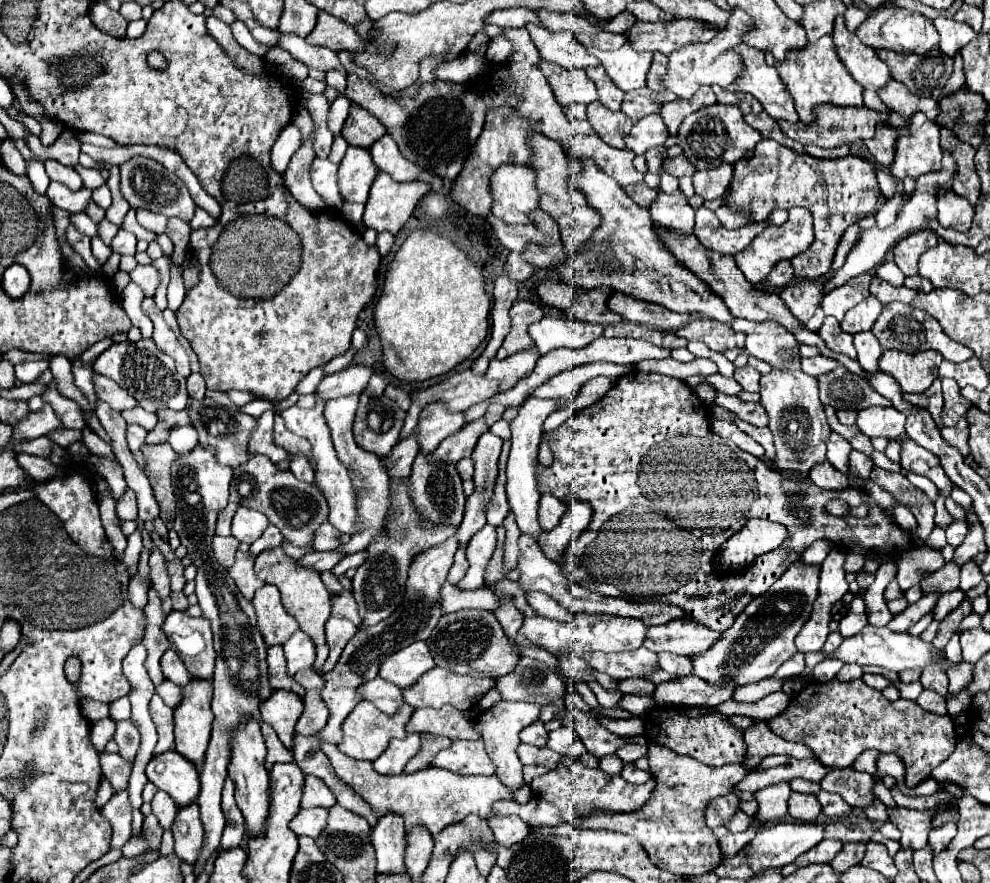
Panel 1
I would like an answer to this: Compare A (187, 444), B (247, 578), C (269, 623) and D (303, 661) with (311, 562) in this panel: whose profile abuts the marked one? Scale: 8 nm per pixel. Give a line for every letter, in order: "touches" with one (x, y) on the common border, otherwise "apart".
A: apart
B: apart
C: apart
D: apart

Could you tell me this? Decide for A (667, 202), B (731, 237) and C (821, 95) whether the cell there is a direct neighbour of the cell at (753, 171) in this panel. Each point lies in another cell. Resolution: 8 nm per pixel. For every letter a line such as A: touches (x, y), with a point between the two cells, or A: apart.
A: apart
B: touches (760, 220)
C: apart

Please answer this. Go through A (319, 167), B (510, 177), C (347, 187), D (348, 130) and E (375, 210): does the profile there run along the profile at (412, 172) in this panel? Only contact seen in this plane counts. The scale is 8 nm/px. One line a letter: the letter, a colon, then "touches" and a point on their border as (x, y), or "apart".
A: apart
B: apart
C: touches (372, 160)
D: touches (376, 140)
E: touches (406, 181)

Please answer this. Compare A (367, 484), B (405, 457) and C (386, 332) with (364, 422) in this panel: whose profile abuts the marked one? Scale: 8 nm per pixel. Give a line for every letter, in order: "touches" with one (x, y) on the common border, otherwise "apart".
A: touches (355, 436)
B: touches (393, 447)
C: apart

